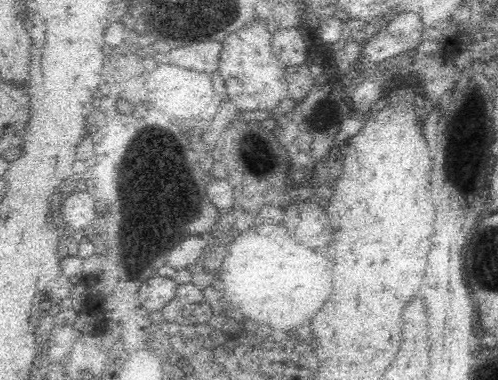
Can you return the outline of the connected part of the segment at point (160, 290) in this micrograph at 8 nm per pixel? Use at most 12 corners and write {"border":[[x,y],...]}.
{"border":[[155,272],[141,281],[137,301],[161,313],[178,286],[171,276]]}

